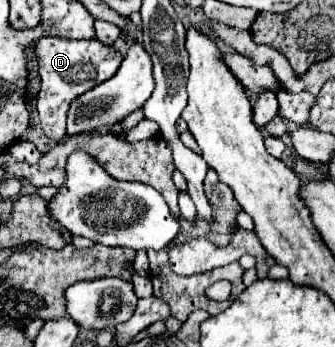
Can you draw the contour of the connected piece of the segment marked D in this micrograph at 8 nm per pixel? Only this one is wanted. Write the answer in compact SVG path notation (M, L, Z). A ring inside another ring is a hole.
M39 37L31 47L35 47L41 75L41 91L37 95L37 111L47 137L61 141L65 137L65 119L69 103L93 89L95 85L111 79L119 69L123 57L111 45L103 45L95 39L91 41L71 41L63 37Z

